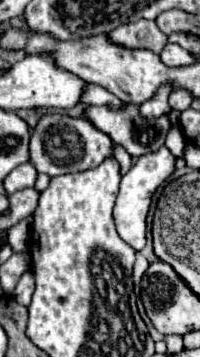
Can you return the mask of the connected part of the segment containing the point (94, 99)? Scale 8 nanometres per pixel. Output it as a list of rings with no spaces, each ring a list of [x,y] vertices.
[[[90,85],[90,93],[86,93],[86,97],[82,97],[82,103],[88,103],[88,105],[106,105],[106,107],[112,107],[112,109],[124,109],[126,103],[120,101],[116,95],[98,87],[98,85]]]

